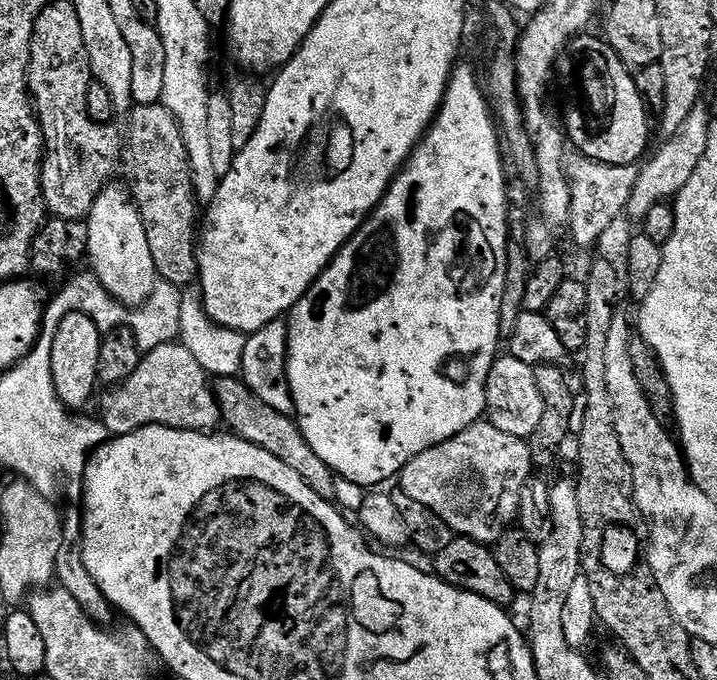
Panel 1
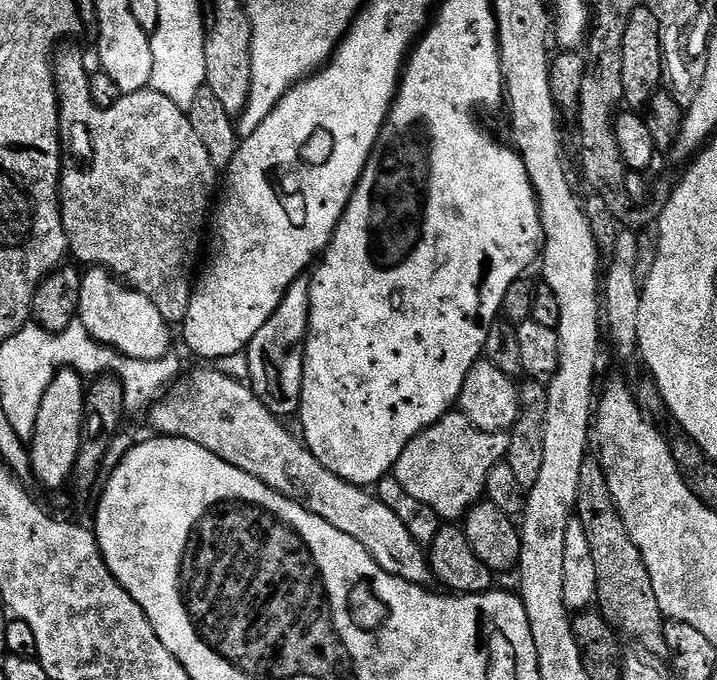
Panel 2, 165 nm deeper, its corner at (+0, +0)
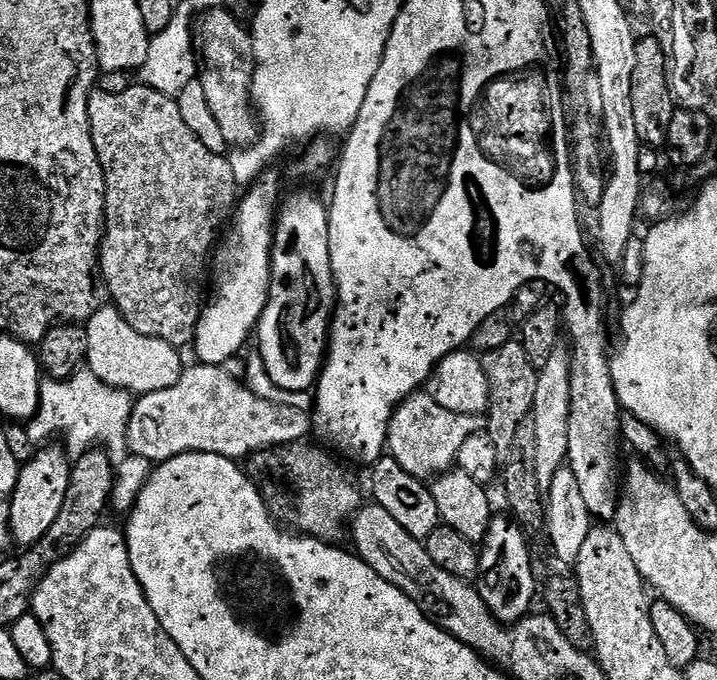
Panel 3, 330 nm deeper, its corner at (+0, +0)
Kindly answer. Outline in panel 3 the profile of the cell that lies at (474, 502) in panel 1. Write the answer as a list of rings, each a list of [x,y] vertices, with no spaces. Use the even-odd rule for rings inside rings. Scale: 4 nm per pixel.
[[[421,390],[407,396],[396,408],[388,427],[387,451],[396,459],[398,466],[406,470],[406,474],[414,474],[428,482],[449,471],[456,463],[458,450],[466,446],[470,437],[481,435],[485,428],[484,416],[454,414],[454,410],[438,406],[435,395]]]

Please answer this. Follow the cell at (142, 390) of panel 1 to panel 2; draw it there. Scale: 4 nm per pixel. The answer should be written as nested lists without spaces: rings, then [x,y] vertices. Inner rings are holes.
[[[212,366],[200,367],[204,368],[198,369],[192,380],[184,378],[173,383],[152,405],[153,433],[189,440],[230,462],[230,466],[246,470],[246,474],[266,482],[266,486],[318,514],[318,518],[326,518],[330,526],[342,530],[342,534],[350,534],[354,542],[362,542],[382,570],[411,584],[428,586],[433,583],[425,549],[410,538],[410,530],[402,526],[394,510],[384,505],[379,496],[326,470],[303,439],[299,435],[291,436],[280,425],[281,417],[266,407],[245,381],[226,378],[226,374],[217,372]]]

